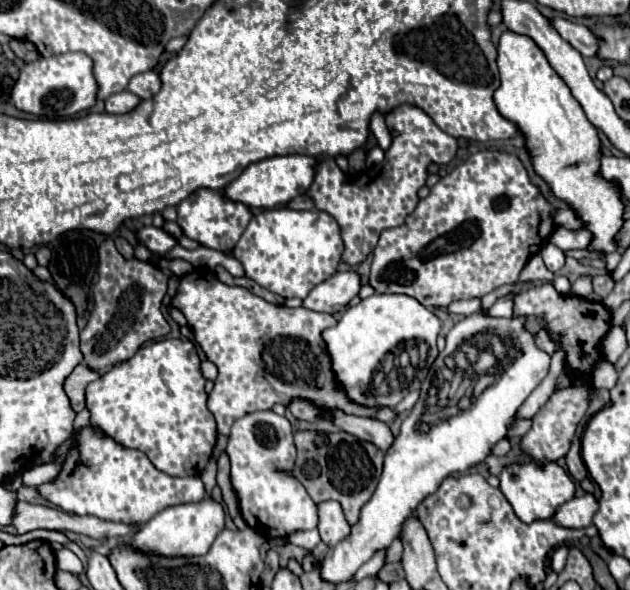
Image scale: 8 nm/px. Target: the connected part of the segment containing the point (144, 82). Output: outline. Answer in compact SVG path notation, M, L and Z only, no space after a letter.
M144 72L144 74L136 74L130 84L128 84L128 90L136 96L140 96L142 100L148 100L150 96L158 94L158 90L162 88L162 82L160 82L160 74L158 72Z

